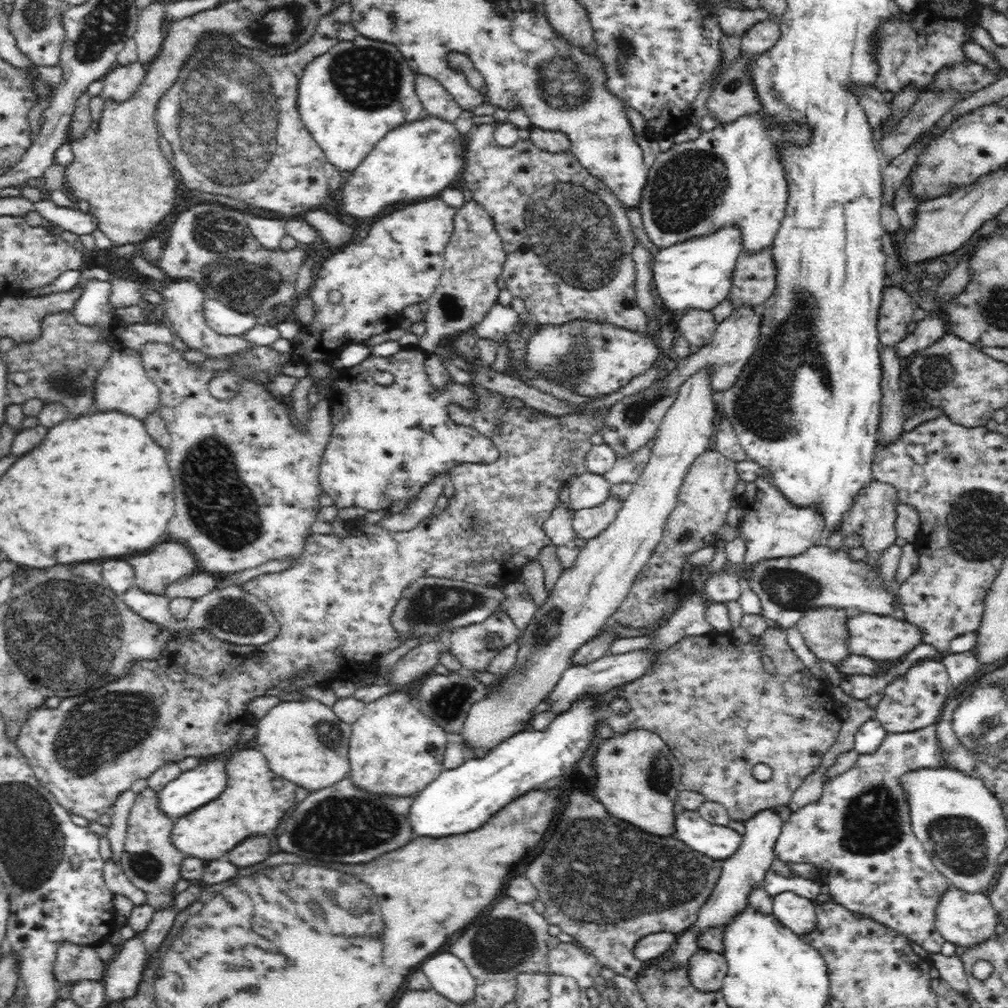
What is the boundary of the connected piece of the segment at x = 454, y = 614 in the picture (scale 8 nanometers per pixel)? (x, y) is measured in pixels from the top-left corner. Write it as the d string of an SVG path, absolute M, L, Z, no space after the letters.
M421 577L401 594L397 605L393 608L391 625L399 634L410 637L426 636L427 634L429 640L436 640L432 636L438 634L440 630L453 630L476 622L482 622L493 613L501 611L499 603L502 598L504 598L504 592L503 587L500 586L474 585L474 583L468 583L468 581Z

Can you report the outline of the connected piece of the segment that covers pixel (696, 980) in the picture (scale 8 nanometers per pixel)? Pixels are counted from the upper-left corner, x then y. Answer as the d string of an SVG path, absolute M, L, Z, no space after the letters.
M698 949L687 966L691 983L702 992L720 991L727 973L725 956L716 951Z

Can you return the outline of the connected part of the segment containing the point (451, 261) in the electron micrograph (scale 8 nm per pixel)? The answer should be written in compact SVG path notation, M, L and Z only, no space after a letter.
M470 201L457 209L453 225L451 239L445 248L445 265L440 284L426 301L426 334L420 338L418 348L428 354L432 354L440 340L472 331L498 302L500 293L496 280L502 272L506 253L490 215L478 203Z

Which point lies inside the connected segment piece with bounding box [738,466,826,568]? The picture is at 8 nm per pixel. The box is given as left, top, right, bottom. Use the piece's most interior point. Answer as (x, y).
(773, 527)

